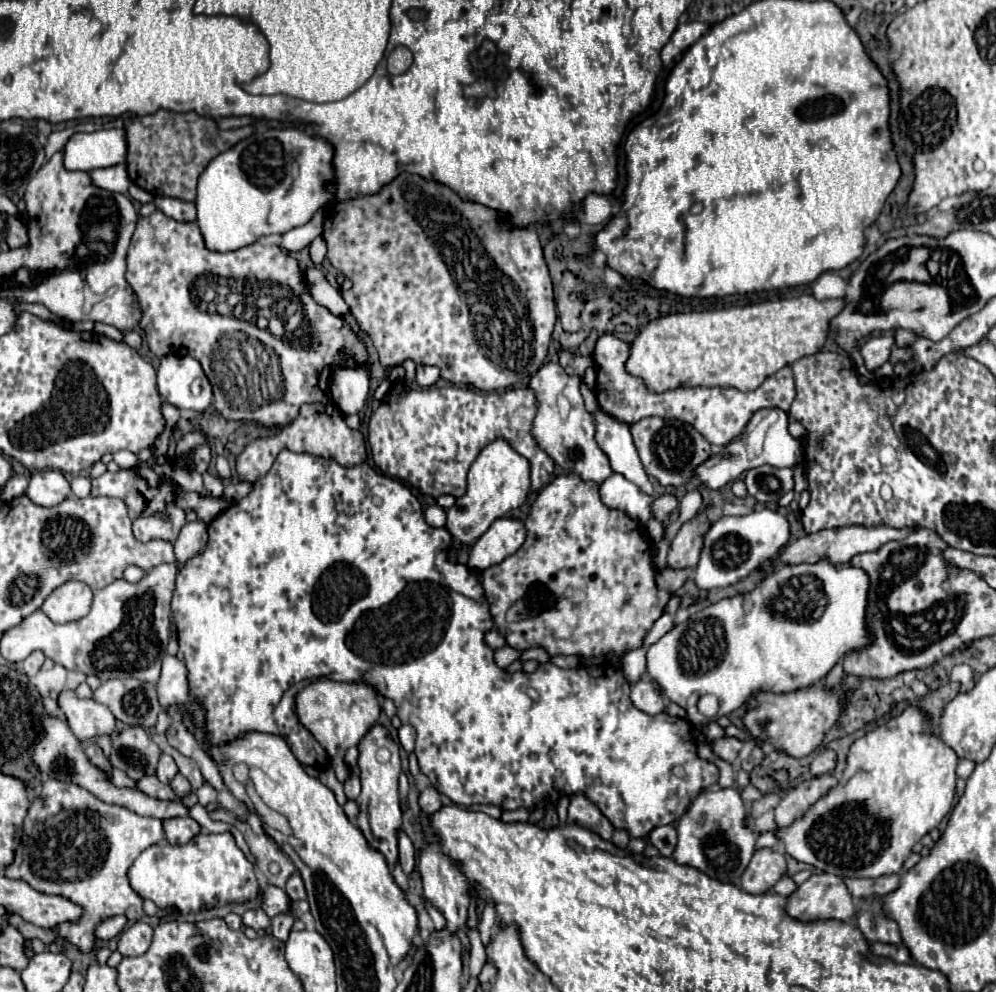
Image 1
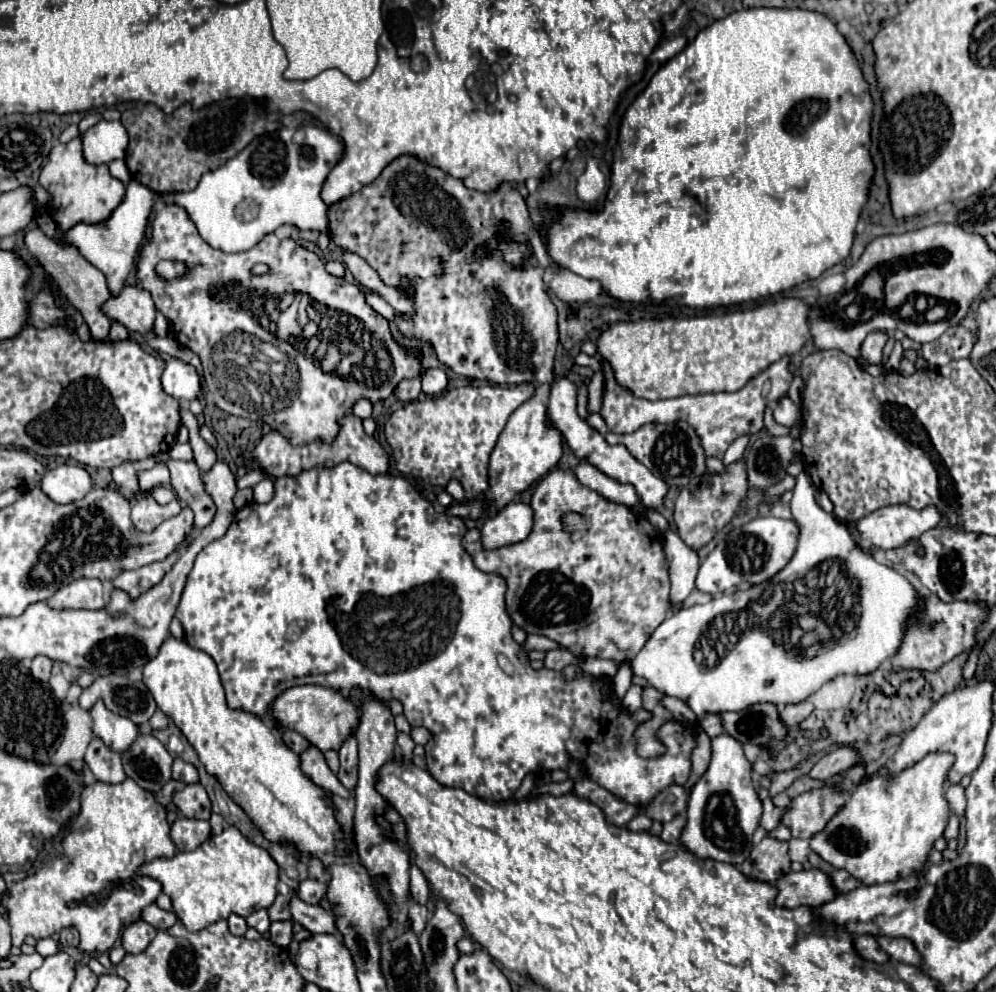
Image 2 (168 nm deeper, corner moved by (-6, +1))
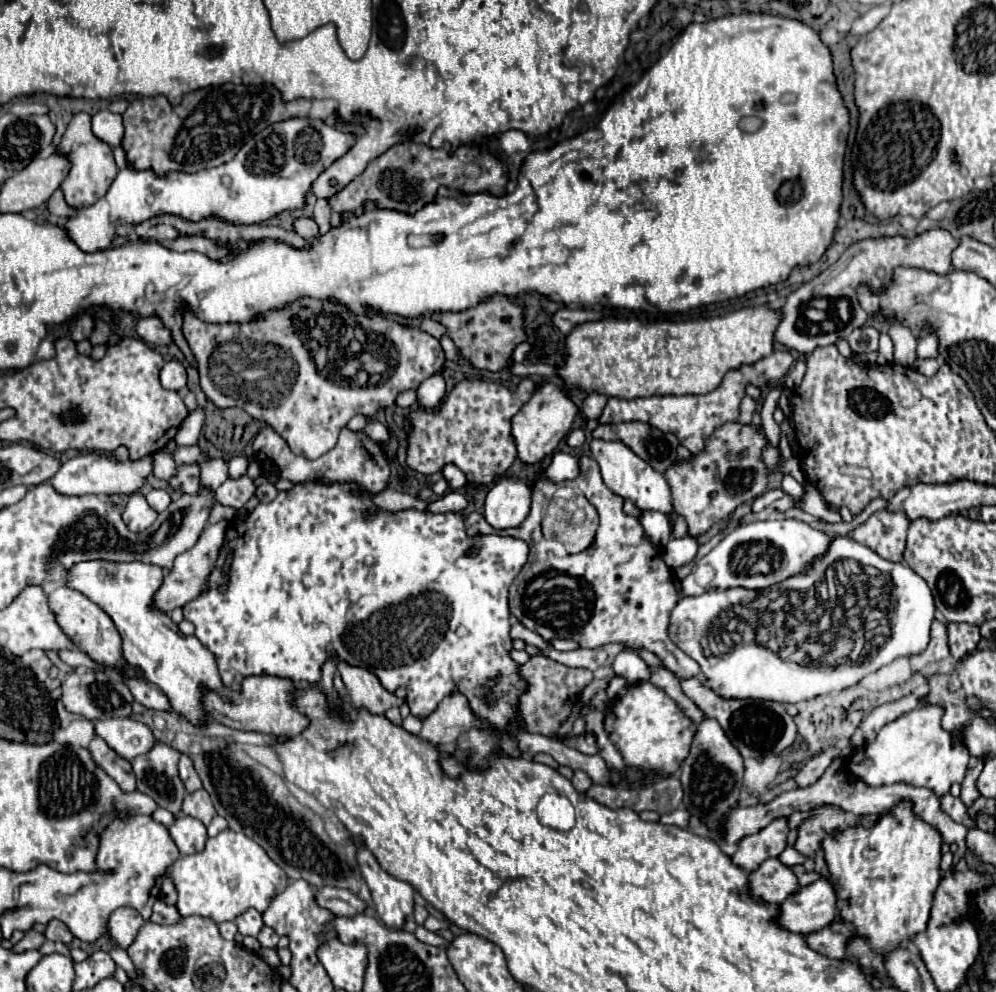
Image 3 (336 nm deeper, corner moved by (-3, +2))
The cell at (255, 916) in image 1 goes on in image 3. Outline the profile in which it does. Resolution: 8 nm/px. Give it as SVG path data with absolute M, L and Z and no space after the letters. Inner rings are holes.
M254 908L246 910L244 914L240 914L234 922L236 922L238 932L240 932L242 936L258 936L260 928L264 926L264 924L262 924L262 914L256 912Z

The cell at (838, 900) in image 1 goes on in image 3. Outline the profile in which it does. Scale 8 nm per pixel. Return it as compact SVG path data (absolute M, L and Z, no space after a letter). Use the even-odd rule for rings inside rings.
M778 858L764 860L754 872L748 874L748 892L768 904L780 904L798 888L794 874Z

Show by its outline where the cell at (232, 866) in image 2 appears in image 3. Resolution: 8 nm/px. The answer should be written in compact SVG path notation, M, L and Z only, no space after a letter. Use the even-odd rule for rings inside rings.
M224 830L216 838L208 838L202 852L176 860L170 866L170 876L178 890L178 912L182 916L206 916L216 924L234 920L248 908L256 908L262 914L288 886L286 872L268 858L264 848L246 834L234 830Z

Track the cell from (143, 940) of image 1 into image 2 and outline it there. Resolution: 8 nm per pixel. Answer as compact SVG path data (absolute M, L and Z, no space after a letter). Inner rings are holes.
M135 921L123 931L123 949L131 955L137 955L147 949L147 945L153 941L155 935L157 935L157 929L153 929L149 923Z

